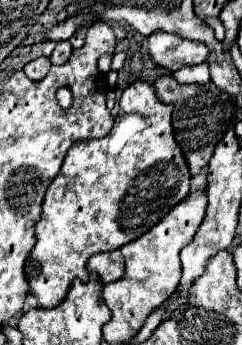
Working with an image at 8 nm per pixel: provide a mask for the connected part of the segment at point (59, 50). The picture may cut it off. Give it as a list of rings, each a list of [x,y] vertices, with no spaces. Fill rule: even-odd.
[[[59,41],[57,47],[55,47],[55,51],[53,51],[53,55],[49,59],[51,59],[53,65],[63,65],[69,59],[69,55],[71,55],[69,41]]]

